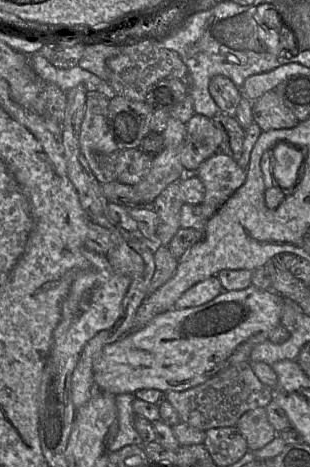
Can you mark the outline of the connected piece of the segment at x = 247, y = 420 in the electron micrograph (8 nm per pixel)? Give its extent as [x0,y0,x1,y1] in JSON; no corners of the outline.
[236,407,278,451]

